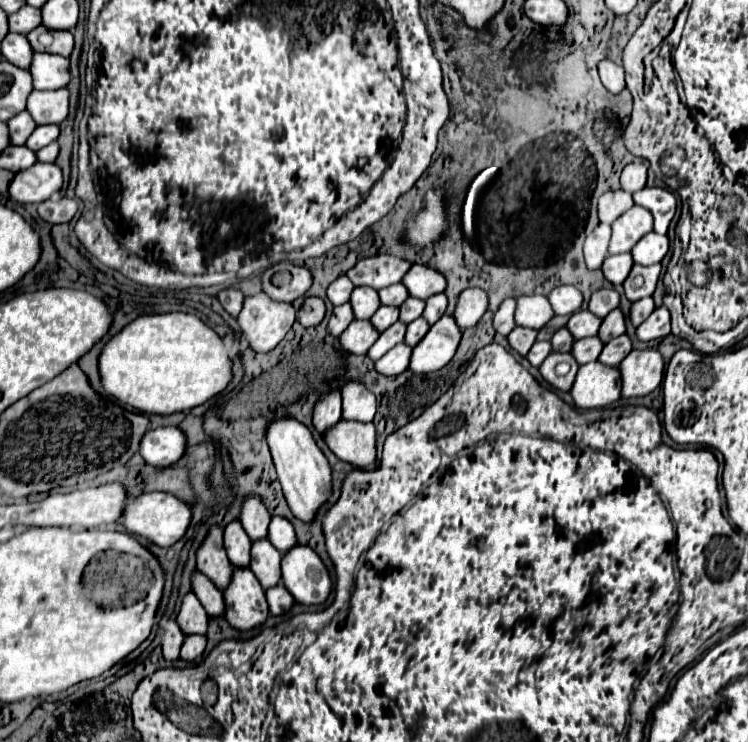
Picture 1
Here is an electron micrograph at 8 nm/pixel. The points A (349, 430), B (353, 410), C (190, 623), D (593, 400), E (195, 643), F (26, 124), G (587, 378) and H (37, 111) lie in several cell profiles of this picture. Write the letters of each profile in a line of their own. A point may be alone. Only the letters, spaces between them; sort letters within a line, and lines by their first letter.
A
B
C
D G
E
F
H

